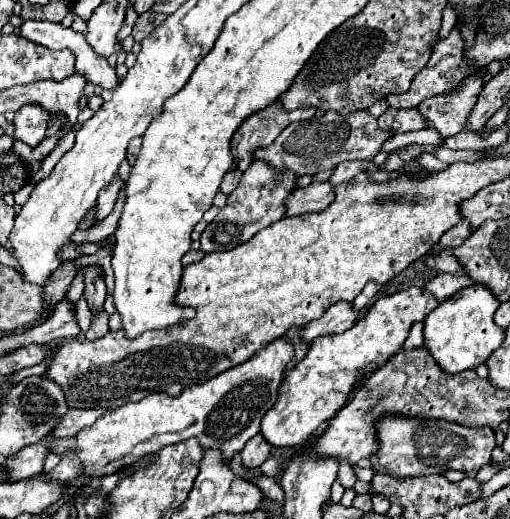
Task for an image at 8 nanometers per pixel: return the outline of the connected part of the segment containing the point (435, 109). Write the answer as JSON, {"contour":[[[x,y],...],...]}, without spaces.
{"contour":[[[482,73],[464,79],[464,87],[452,95],[436,95],[418,105],[420,115],[434,123],[442,137],[460,133],[468,125],[468,115],[476,105],[476,95],[482,89]]]}

